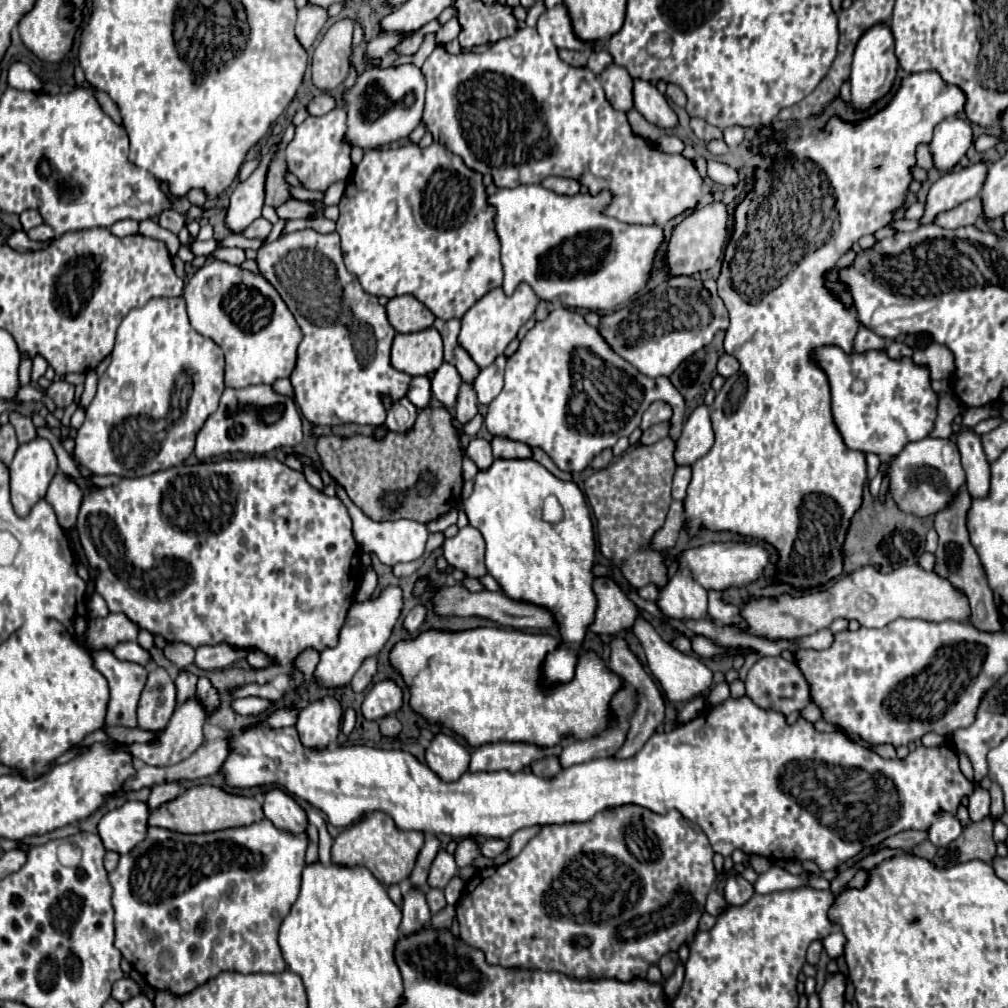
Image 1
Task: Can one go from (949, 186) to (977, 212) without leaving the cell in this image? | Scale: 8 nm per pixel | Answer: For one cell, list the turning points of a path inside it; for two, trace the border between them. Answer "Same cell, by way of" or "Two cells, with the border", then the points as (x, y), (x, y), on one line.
Two cells, with the border (933, 223), (937, 214), (952, 210), (955, 206), (959, 206), (959, 204), (980, 195)

